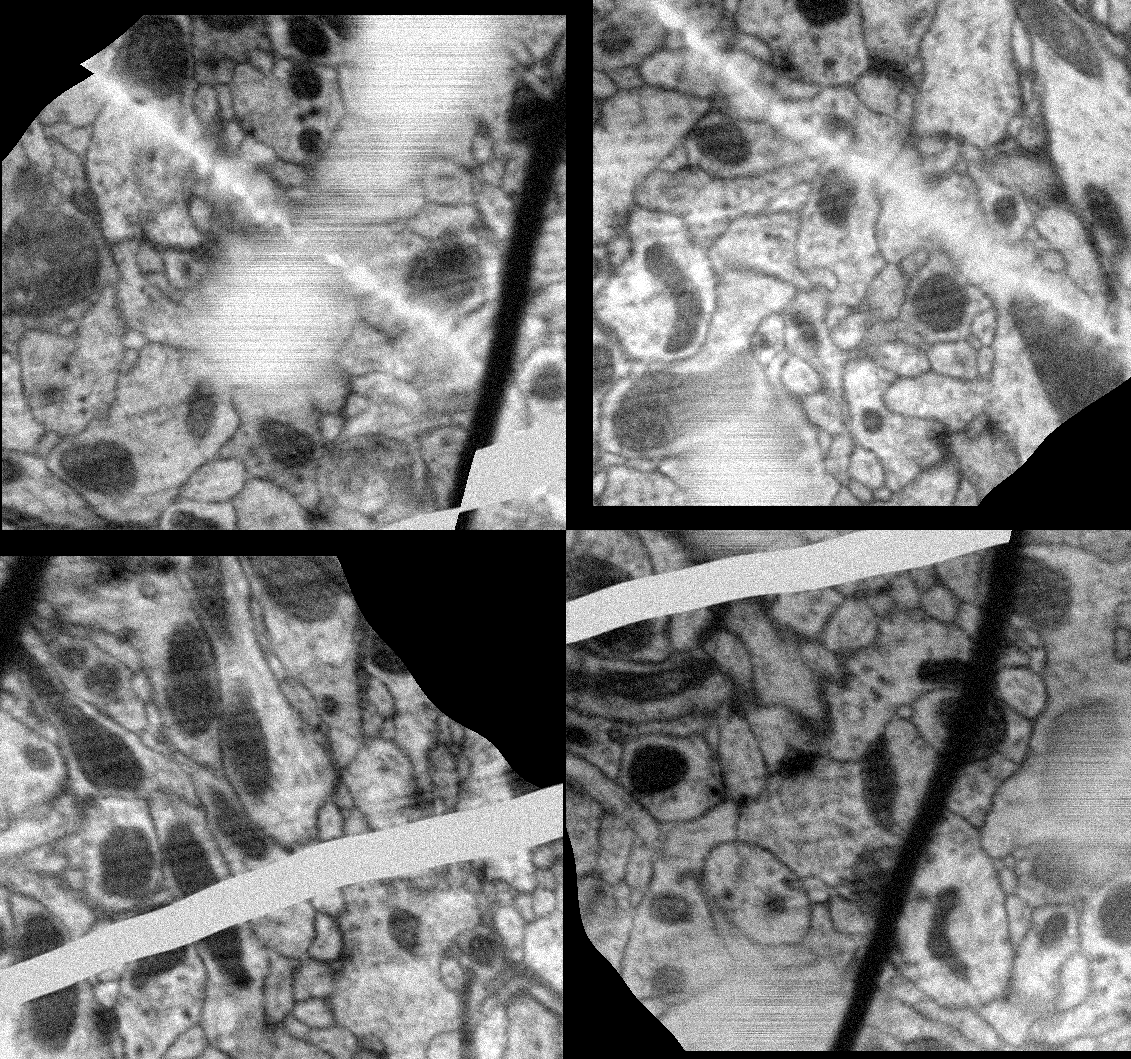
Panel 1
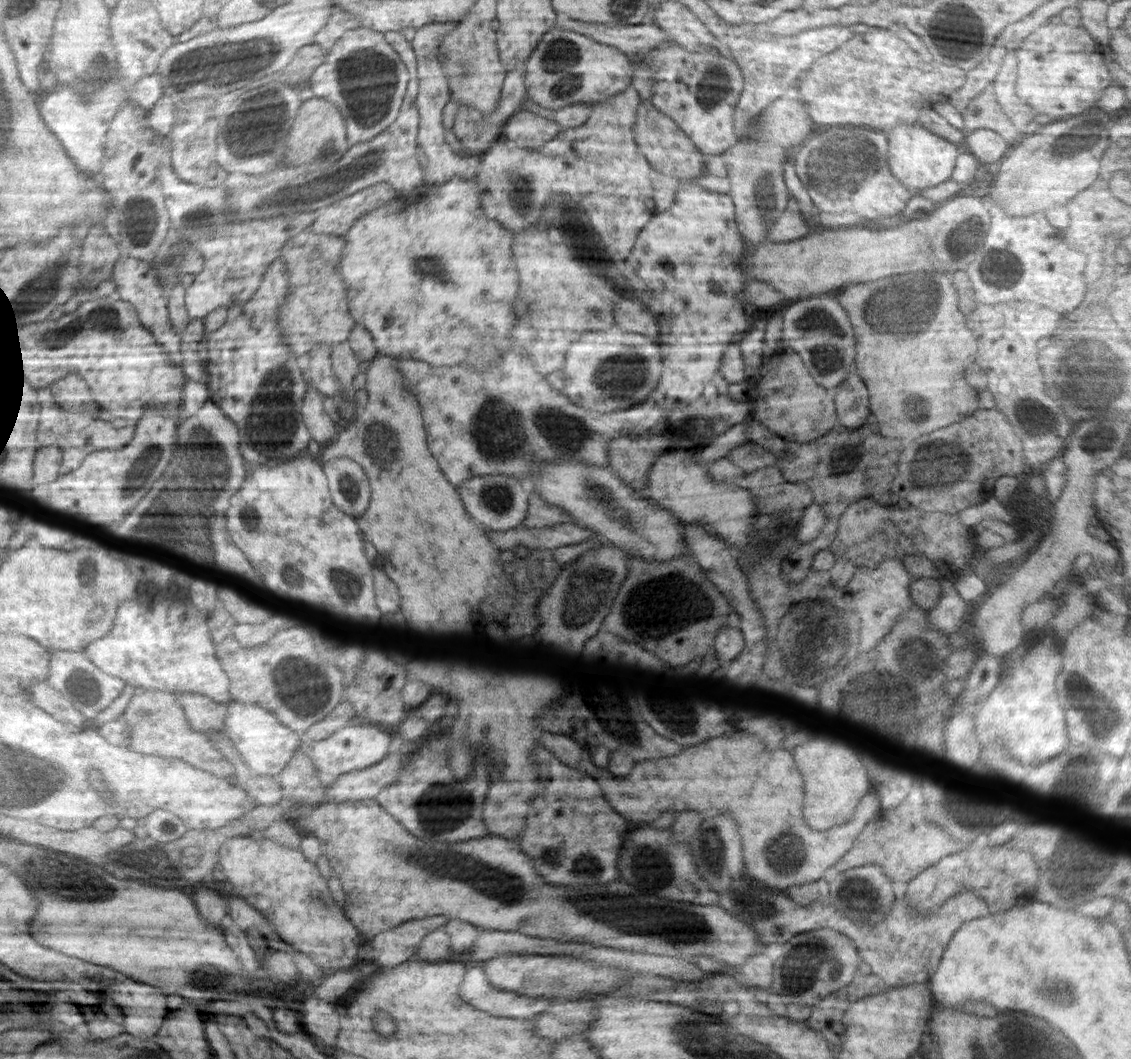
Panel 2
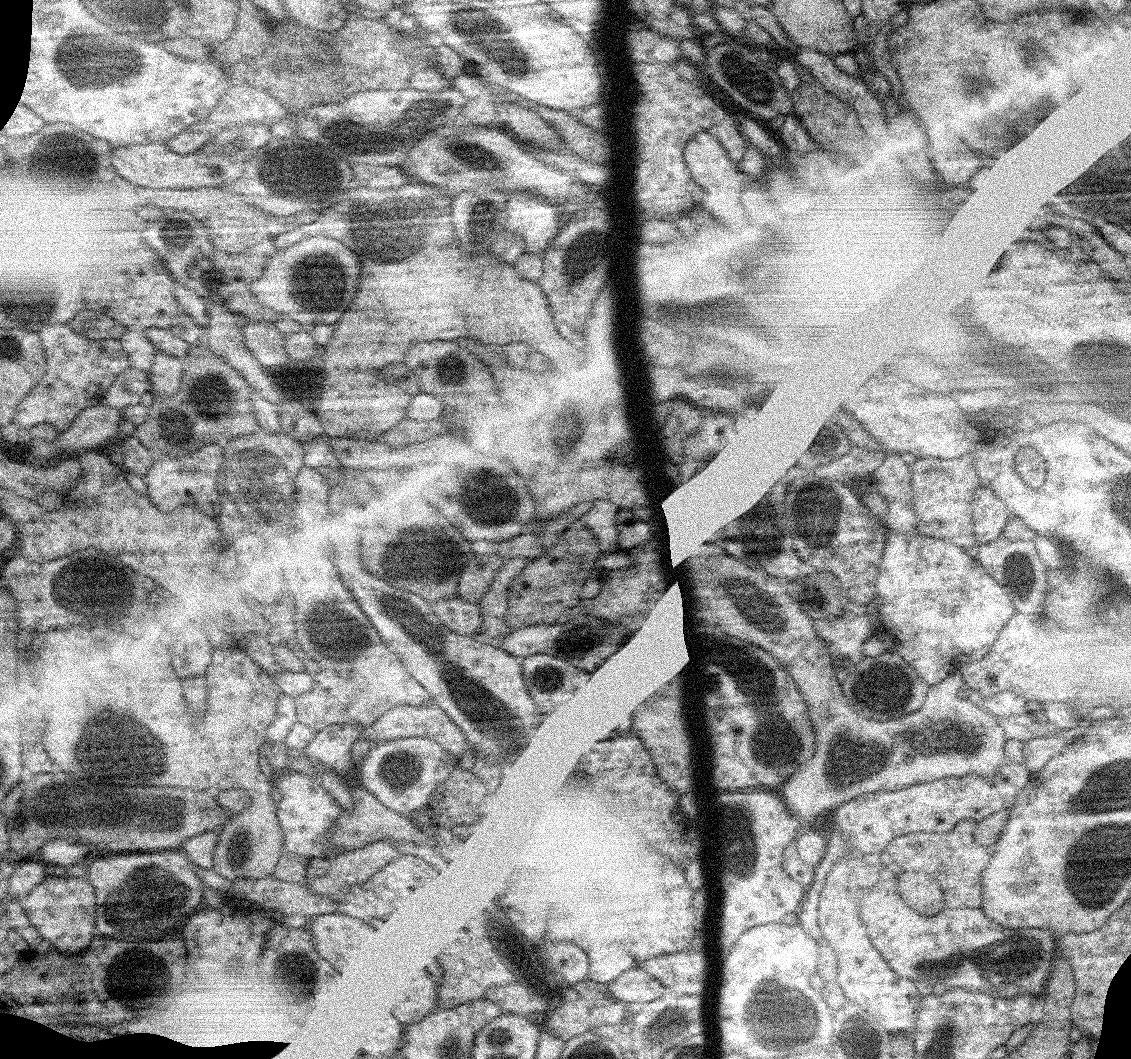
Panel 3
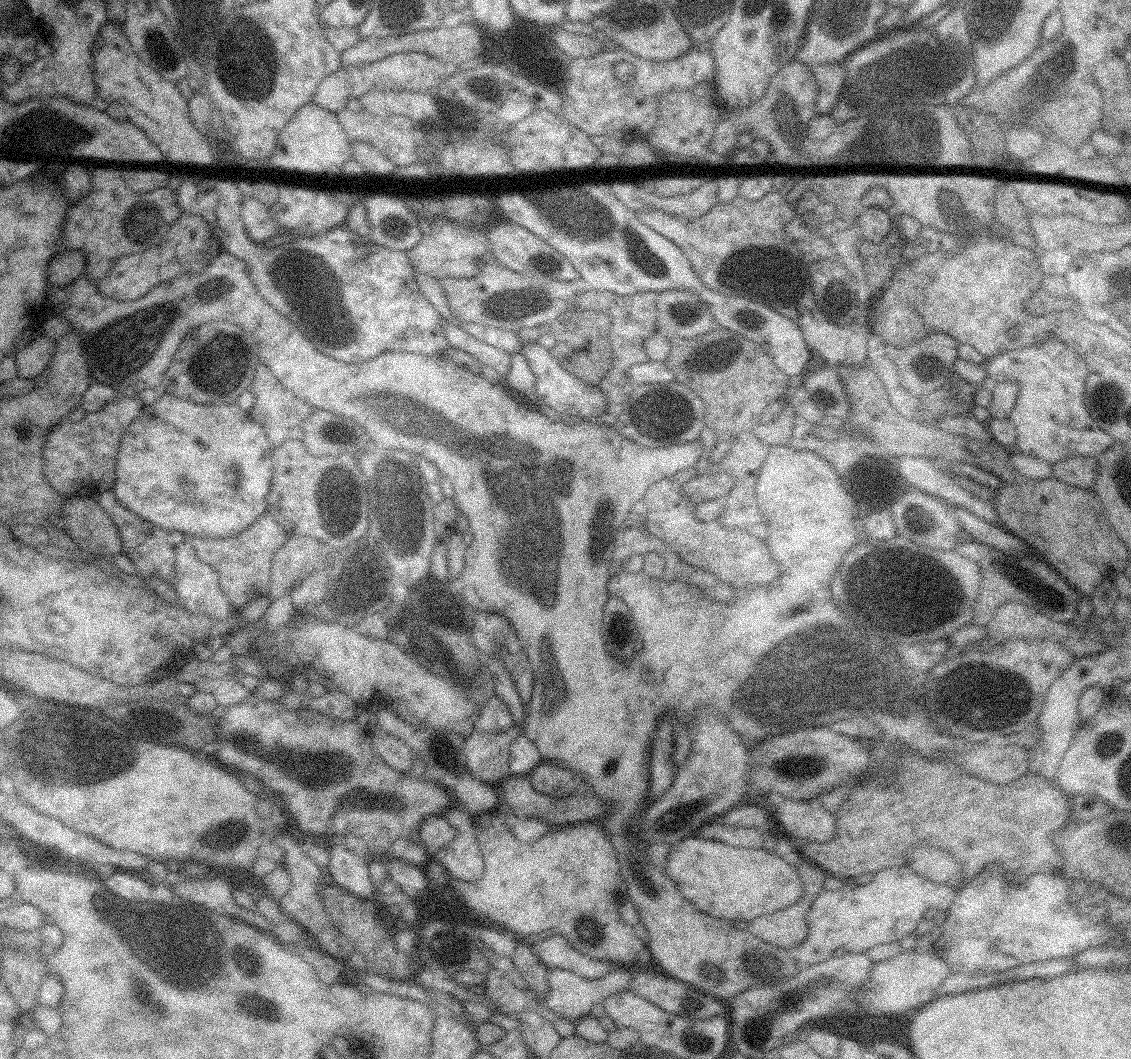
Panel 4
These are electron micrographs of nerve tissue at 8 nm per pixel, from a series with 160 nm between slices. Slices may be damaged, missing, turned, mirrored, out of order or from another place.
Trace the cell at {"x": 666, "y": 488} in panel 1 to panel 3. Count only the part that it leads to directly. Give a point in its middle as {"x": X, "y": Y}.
{"x": 957, "y": 947}

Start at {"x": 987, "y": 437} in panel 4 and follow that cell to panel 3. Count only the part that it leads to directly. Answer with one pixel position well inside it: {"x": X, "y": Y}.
{"x": 165, "y": 376}

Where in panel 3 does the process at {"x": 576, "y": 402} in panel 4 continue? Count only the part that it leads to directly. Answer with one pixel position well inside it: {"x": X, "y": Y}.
{"x": 599, "y": 516}

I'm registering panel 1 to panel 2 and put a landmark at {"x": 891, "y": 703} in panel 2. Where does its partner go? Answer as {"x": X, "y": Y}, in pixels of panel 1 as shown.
{"x": 423, "y": 265}

